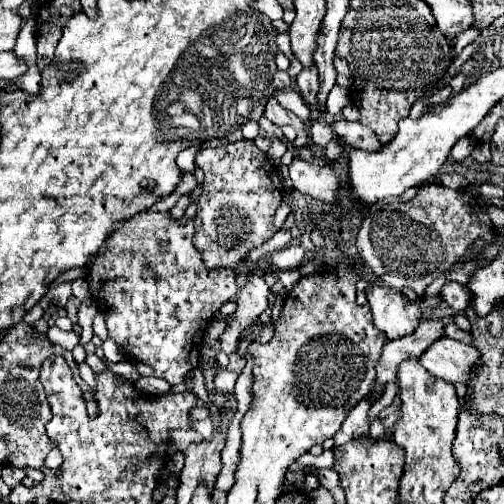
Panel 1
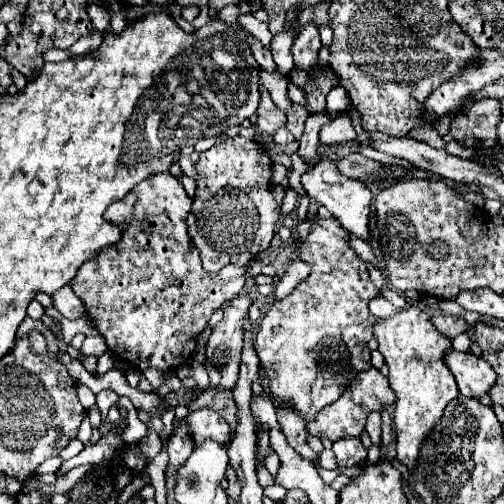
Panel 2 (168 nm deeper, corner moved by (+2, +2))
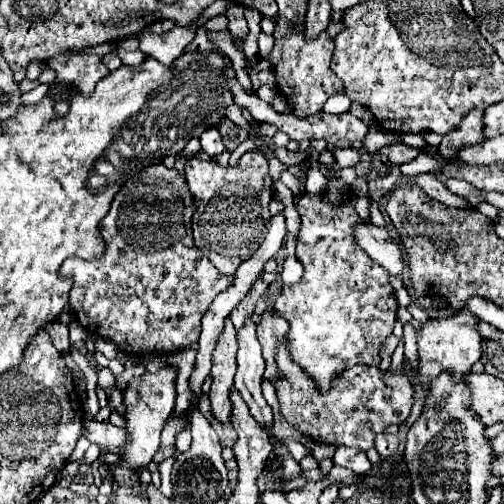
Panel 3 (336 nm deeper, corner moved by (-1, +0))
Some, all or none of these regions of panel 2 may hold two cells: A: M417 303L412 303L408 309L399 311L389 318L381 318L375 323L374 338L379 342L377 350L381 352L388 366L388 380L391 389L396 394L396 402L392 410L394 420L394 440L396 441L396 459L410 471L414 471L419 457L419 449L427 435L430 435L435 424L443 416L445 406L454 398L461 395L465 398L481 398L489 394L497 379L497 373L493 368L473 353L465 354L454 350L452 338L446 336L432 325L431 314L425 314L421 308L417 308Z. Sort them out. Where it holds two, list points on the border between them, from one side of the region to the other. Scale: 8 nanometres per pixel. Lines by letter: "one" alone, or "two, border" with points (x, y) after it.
A: two, border (453, 350), (445, 356), (444, 361), (455, 380), (459, 394)

